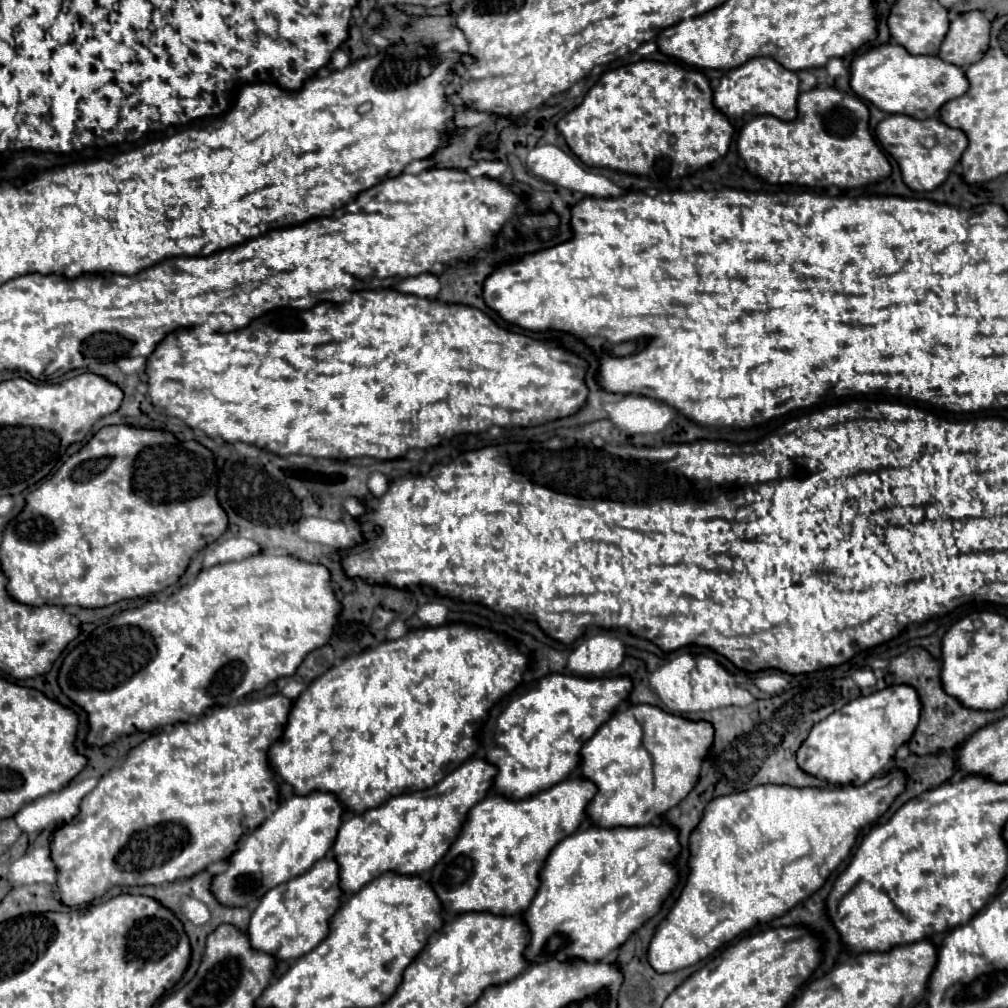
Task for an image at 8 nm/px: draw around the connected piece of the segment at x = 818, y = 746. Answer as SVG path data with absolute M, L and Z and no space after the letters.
M888 686L868 696L860 696L818 722L798 750L798 764L812 776L824 776L834 784L862 786L878 772L886 770L896 750L906 744L922 712L922 702L910 686Z

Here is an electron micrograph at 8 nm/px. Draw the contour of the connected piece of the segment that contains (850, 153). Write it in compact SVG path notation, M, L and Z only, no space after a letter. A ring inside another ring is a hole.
M812 88L798 96L798 118L792 122L778 120L774 116L756 116L750 120L738 136L738 152L746 162L746 168L758 176L762 176L770 184L798 184L814 190L828 190L830 186L838 188L860 188L870 182L878 182L888 178L892 166L886 154L874 142L868 130L868 108L866 104L840 92L836 88Z

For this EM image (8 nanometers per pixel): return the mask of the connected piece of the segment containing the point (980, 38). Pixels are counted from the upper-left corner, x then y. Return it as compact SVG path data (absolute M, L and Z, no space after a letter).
M980 10L958 14L940 46L938 56L960 68L968 68L982 60L990 44L990 20Z

